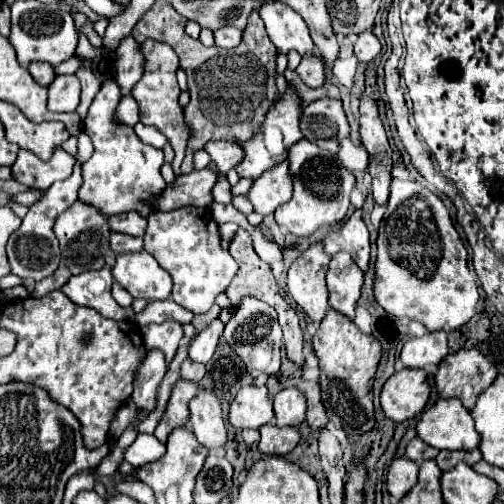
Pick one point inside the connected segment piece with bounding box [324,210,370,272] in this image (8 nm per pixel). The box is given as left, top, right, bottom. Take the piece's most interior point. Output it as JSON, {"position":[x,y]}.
{"position":[352,237]}

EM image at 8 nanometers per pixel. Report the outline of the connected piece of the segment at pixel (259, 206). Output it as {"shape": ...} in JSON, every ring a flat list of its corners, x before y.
{"shape":[[288,160,276,164,260,178,254,180,248,198,254,210,260,214,272,214,280,204,286,204,292,196,292,176,288,176]]}

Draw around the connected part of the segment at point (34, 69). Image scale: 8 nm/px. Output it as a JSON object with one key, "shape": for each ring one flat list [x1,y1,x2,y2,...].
{"shape":[[32,62,32,64,28,64,28,72,32,74,32,78,40,86,48,86,54,80,54,76,56,76,54,66,52,64,44,64,44,62]]}

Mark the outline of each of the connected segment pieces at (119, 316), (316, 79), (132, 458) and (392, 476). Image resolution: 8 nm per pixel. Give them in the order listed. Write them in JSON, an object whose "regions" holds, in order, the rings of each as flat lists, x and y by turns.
{"regions":[[[104,264,102,270,90,270,80,276,72,276,64,286,62,292,78,306,88,306,98,310,104,318,112,320,132,320,132,308,120,308,110,294,112,288,112,274,110,266]],[[312,56,312,58,302,58,300,66,296,68,300,80,310,86,310,88,322,88,326,82,326,74,324,74,324,62,320,56]],[[138,434,134,444,126,450,124,460,130,462,134,468,140,468,144,464,160,460,164,456,164,452,166,452,166,446,160,444,156,440,156,436,152,436,152,434]],[[398,458,390,464,388,468,388,476,386,476,386,484,388,484,388,492,396,498,404,498,412,486,418,480,418,464,414,460,408,458]]]}

